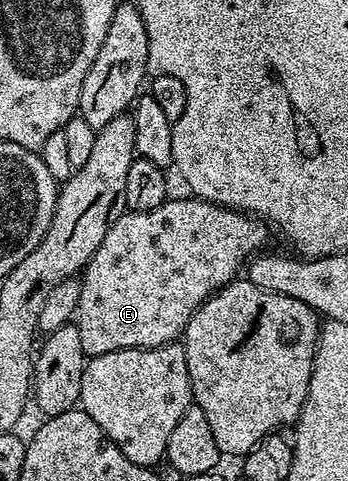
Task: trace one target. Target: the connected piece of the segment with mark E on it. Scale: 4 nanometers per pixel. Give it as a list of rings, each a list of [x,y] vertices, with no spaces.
[[[169,198],[164,201],[162,206],[158,206],[149,212],[128,210],[113,219],[112,225],[106,230],[106,238],[102,238],[98,250],[94,250],[94,254],[82,269],[78,325],[85,357],[91,358],[102,354],[110,354],[123,348],[160,348],[163,344],[179,341],[183,337],[184,328],[190,322],[190,318],[208,301],[208,297],[213,296],[215,292],[219,292],[220,289],[225,288],[227,284],[231,284],[233,280],[237,279],[239,272],[236,271],[239,268],[241,271],[245,267],[246,261],[263,249],[260,247],[267,242],[268,232],[270,233],[269,225],[265,221],[247,212],[238,212],[234,208],[224,208],[220,204],[212,204],[208,200],[187,199],[175,200],[175,198]]]

